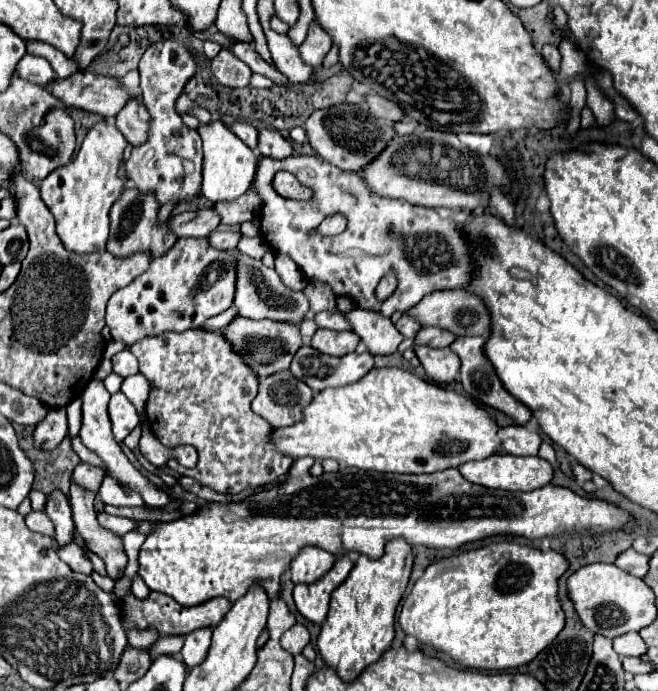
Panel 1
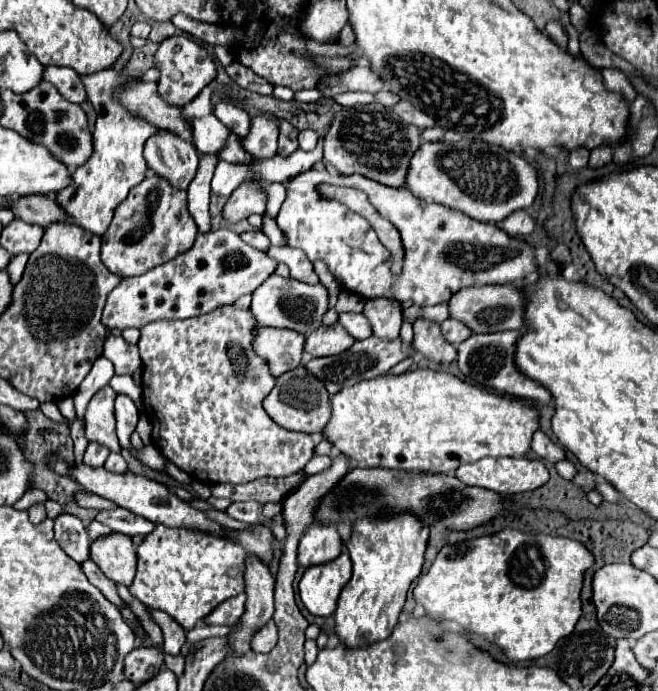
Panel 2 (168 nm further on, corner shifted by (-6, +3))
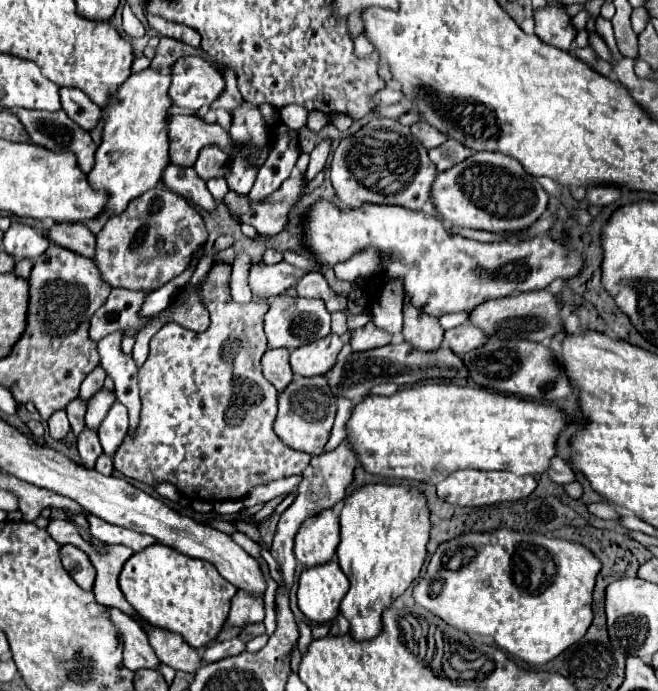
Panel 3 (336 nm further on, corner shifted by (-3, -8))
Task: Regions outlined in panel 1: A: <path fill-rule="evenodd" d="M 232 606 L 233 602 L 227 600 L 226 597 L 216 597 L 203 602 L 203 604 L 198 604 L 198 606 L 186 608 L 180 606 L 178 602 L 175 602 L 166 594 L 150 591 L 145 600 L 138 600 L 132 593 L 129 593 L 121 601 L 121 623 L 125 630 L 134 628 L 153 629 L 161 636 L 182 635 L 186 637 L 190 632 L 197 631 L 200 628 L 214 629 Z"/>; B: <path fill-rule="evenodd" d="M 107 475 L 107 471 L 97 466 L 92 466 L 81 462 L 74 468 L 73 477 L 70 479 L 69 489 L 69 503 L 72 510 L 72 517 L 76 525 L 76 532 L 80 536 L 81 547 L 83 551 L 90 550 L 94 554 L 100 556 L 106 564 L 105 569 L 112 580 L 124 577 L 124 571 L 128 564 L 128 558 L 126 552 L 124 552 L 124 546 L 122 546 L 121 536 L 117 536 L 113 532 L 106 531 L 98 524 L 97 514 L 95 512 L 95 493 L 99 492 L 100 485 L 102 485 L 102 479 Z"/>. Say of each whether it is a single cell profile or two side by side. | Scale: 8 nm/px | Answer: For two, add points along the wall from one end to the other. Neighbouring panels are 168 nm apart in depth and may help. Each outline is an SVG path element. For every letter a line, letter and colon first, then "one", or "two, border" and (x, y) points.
A: one
B: two, border (71, 478), (86, 489), (95, 492)

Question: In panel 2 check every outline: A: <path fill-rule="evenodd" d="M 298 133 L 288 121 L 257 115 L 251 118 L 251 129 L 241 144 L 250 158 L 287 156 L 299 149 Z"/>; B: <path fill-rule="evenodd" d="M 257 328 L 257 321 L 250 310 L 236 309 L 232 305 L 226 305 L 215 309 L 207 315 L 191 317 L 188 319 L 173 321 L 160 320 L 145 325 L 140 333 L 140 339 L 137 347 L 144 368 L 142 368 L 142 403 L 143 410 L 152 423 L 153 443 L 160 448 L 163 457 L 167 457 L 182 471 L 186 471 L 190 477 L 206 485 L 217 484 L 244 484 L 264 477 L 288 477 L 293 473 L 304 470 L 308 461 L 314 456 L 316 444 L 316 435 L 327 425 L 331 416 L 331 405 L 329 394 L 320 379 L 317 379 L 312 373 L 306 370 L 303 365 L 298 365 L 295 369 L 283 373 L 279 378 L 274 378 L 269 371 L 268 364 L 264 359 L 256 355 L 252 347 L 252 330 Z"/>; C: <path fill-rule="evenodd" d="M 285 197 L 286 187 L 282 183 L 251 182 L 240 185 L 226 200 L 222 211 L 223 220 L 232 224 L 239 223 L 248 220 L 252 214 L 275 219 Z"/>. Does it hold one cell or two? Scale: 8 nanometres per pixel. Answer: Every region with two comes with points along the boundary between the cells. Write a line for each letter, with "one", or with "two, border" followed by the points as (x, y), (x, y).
A: two, border (279, 120), (278, 137), (278, 154)
B: two, border (276, 378), (273, 387), (263, 399), (263, 408), (281, 426), (315, 435)
C: two, border (263, 184), (261, 186), (264, 196), (263, 215)

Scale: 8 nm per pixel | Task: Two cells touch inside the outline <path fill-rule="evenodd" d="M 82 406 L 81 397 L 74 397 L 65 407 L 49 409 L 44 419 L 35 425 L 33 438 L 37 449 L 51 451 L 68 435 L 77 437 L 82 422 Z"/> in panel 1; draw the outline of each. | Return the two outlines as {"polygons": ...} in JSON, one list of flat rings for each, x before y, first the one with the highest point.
{"polygons":[[[74,397,74,400,65,406,67,411,68,432,71,437,77,437,79,434,82,422,82,406,81,397]],[[66,407,51,408,44,419,35,425,34,445,37,449,51,451,69,435]]]}

